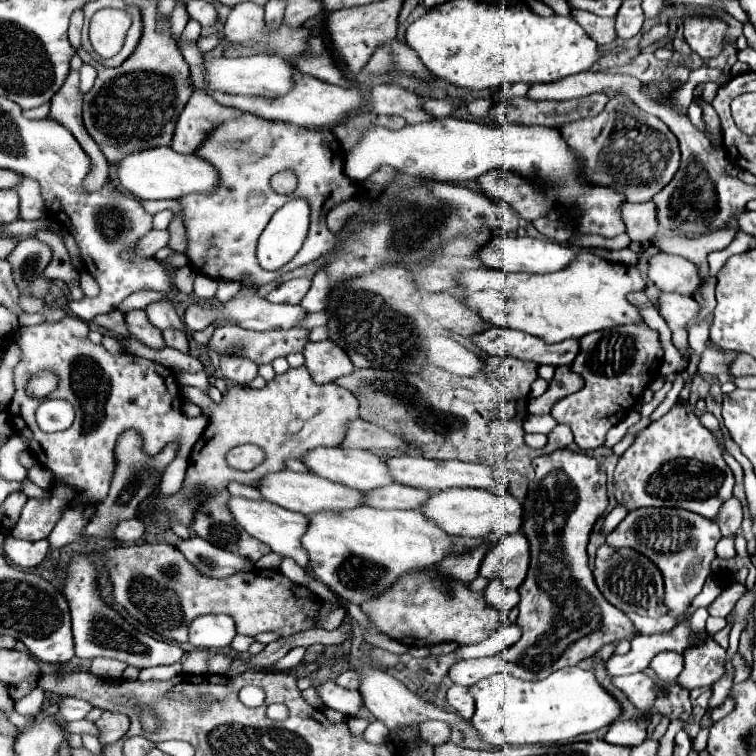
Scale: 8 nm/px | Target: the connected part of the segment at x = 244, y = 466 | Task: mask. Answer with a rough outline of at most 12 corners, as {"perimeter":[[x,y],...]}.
{"perimeter":[[254,445],[234,447],[228,465],[250,471],[264,461],[264,451]]}

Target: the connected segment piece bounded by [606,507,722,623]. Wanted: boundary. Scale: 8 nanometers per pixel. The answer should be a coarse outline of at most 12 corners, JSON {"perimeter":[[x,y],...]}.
{"perimeter":[[640,507],[606,535],[662,573],[668,615],[710,575],[720,527],[678,507]]}

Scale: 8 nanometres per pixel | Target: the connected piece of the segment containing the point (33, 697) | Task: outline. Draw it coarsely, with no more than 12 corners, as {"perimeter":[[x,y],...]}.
{"perimeter":[[36,687],[16,701],[20,715],[42,713],[44,691]]}

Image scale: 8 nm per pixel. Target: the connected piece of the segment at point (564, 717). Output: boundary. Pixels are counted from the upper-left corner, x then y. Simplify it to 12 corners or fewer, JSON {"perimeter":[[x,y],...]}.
{"perimeter":[[580,667],[470,685],[488,747],[592,733],[620,705]]}

